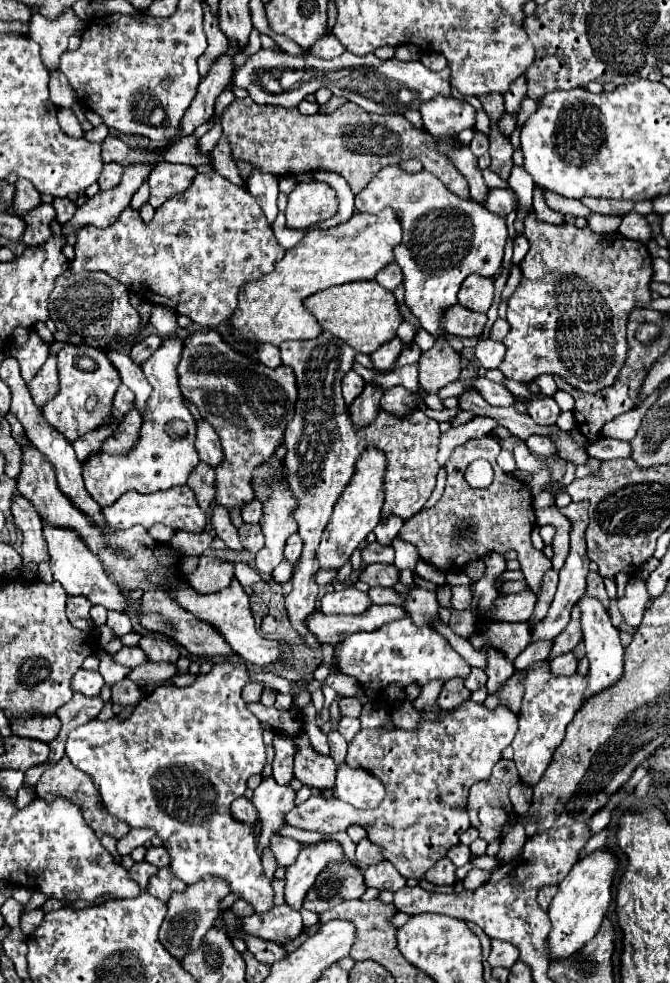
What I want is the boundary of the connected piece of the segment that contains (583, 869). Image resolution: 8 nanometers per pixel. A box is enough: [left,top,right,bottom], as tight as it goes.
[549,849,619,957]

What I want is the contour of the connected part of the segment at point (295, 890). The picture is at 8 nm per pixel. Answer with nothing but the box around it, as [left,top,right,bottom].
[285,841,345,911]

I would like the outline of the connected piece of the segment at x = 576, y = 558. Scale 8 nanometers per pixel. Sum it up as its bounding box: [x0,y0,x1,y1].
[531,501,589,641]

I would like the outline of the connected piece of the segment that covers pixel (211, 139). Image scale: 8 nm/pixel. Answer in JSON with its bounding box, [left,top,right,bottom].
[199,122,222,152]

